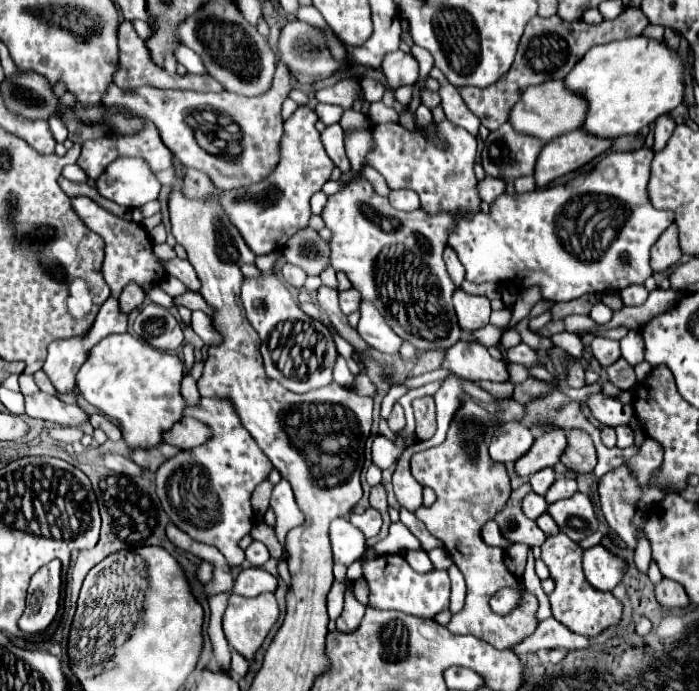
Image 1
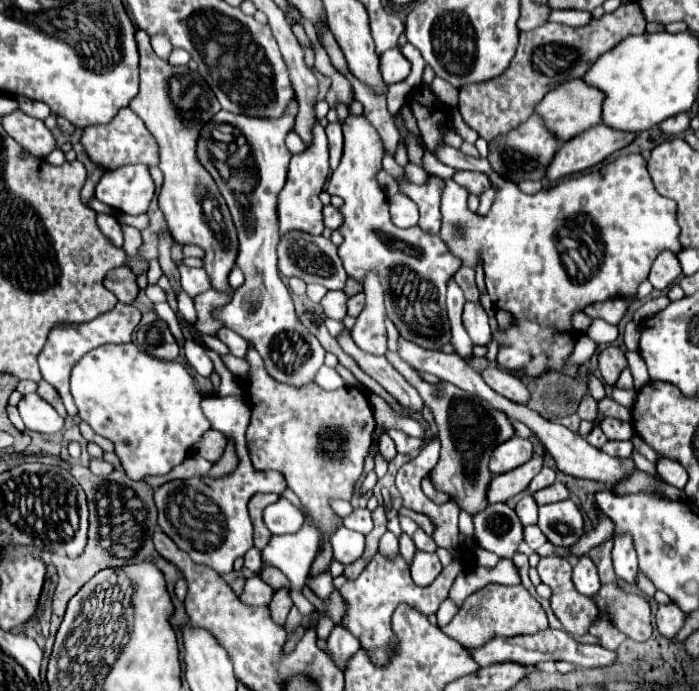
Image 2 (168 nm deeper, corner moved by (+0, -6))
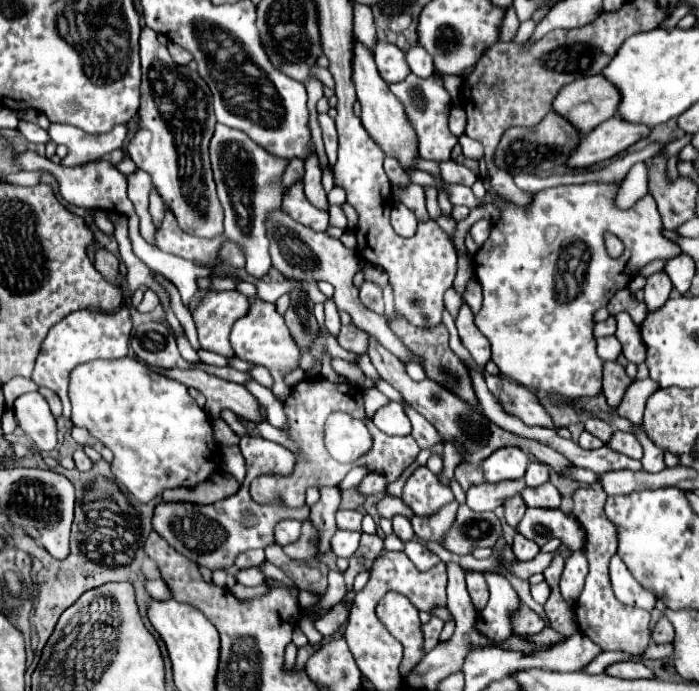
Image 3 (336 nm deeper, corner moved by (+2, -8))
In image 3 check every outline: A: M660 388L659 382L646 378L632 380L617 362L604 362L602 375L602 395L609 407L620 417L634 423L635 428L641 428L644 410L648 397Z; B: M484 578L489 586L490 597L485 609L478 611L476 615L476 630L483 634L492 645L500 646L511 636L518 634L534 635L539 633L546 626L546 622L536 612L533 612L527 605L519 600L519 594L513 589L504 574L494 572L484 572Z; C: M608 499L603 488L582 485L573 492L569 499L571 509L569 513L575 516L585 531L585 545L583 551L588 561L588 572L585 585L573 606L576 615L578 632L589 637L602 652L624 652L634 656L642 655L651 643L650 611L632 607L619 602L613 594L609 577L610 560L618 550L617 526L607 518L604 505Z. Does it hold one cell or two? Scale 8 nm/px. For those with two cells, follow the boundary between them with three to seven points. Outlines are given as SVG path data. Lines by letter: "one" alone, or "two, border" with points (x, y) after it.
A: two, border (632, 380), (623, 395), (614, 410)
B: two, border (522, 604), (511, 618), (511, 624), (517, 634)
C: one

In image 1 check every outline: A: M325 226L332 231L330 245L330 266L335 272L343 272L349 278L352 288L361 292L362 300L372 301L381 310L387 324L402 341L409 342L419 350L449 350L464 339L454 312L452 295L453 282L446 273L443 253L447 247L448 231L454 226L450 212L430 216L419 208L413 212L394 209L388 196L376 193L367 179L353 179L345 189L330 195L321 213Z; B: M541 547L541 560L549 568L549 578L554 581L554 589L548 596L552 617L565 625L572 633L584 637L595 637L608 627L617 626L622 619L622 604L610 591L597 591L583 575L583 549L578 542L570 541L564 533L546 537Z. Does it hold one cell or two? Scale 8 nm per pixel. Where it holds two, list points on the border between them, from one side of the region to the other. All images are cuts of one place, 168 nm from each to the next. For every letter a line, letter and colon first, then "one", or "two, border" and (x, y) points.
A: one
B: one

